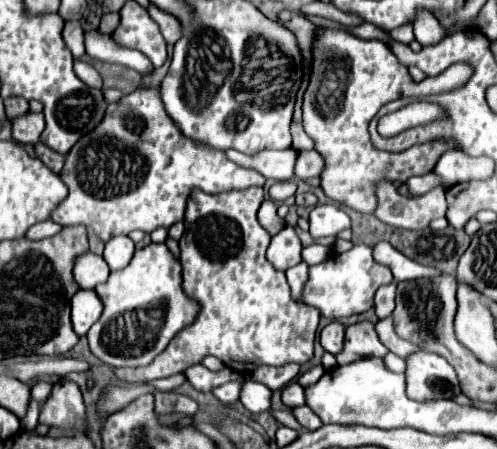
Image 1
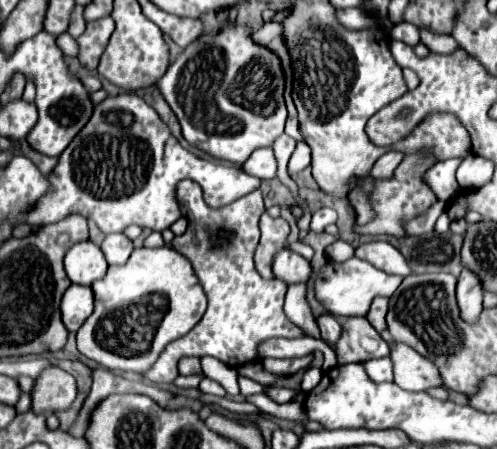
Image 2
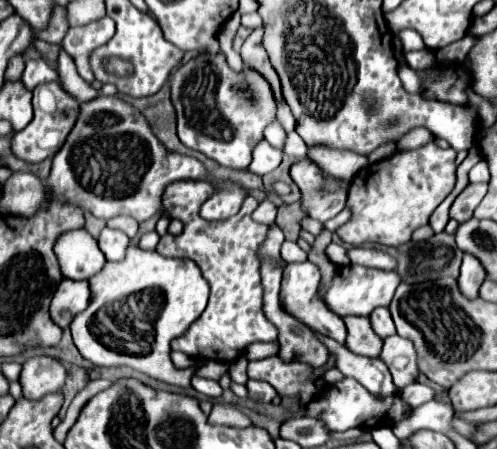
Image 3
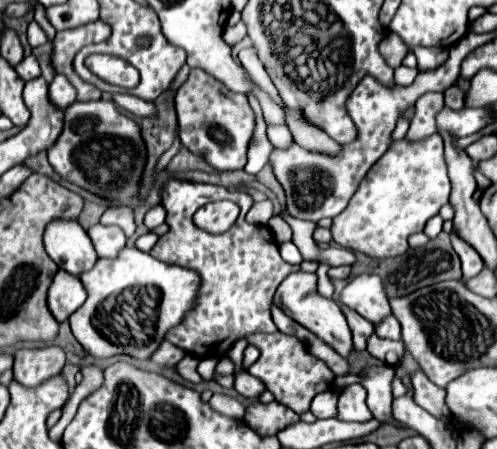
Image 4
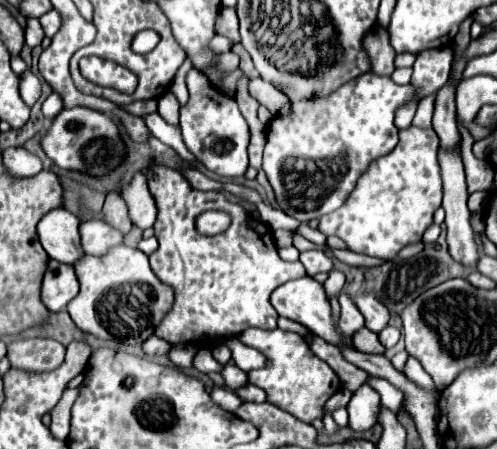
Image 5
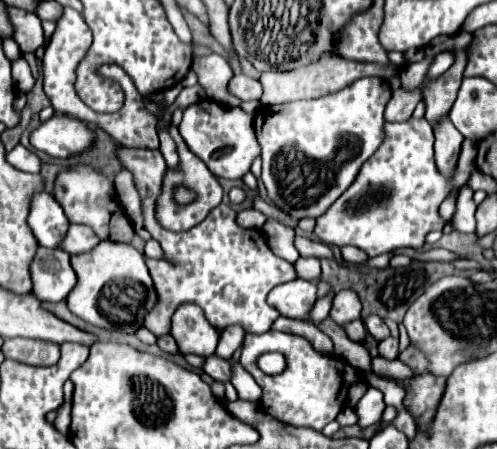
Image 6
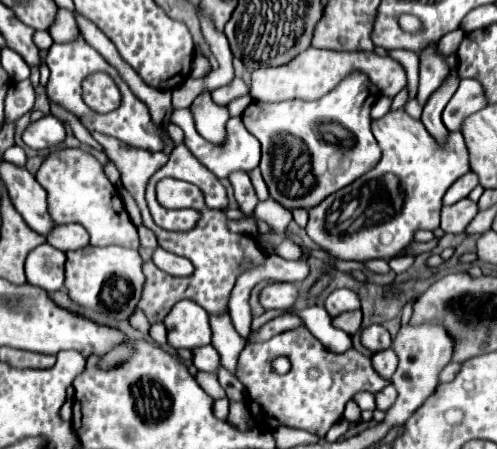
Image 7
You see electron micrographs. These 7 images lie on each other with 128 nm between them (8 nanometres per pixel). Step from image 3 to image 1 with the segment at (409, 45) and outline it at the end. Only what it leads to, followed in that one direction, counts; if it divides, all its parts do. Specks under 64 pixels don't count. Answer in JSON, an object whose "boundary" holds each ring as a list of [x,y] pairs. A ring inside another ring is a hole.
{"boundary":[[[406,24],[404,28],[396,28],[396,32],[390,32],[392,40],[396,42],[402,42],[402,44],[410,44],[414,40],[414,34],[412,34],[412,24]]]}

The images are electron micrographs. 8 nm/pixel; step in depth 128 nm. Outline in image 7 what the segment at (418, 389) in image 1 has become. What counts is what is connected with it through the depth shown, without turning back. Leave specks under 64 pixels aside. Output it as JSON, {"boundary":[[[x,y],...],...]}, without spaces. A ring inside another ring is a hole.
{"boundary":[[[356,310],[356,312],[344,312],[344,314],[336,316],[336,318],[332,320],[332,324],[334,324],[336,328],[344,330],[346,334],[354,336],[356,332],[360,332],[360,324],[362,324],[362,312],[360,312],[360,310]]]}

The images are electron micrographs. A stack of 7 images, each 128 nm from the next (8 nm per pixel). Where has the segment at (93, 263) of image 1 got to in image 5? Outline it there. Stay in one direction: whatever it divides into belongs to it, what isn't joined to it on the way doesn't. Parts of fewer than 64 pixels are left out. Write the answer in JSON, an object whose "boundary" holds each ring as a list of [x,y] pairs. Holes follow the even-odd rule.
{"boundary":[[[64,208],[52,210],[40,220],[38,236],[52,260],[74,266],[84,256],[78,226],[80,220]]]}

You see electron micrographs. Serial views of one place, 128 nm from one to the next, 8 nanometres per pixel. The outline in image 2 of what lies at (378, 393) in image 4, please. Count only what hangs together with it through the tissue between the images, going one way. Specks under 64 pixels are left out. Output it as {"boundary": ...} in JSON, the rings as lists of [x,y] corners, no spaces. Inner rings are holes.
{"boundary":[[[296,282],[288,286],[288,294],[286,294],[286,304],[284,304],[284,312],[288,314],[288,318],[294,324],[300,324],[308,336],[312,338],[320,338],[316,320],[312,316],[310,304],[306,300],[306,290],[308,290],[308,282]],[[380,358],[380,360],[368,360],[364,362],[368,376],[372,376],[372,380],[376,382],[386,382],[386,380],[394,380],[394,364],[390,358]]]}

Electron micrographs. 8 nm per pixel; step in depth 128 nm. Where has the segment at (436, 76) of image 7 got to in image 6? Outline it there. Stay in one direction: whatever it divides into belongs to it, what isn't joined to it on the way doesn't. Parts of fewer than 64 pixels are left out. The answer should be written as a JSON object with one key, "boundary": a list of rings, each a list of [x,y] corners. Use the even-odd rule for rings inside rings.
{"boundary":[[[468,48],[462,50],[454,50],[454,64],[448,72],[444,72],[444,76],[440,76],[440,80],[436,80],[436,84],[432,84],[432,88],[428,88],[428,96],[424,96],[426,102],[426,120],[434,126],[440,120],[448,118],[452,104],[456,102],[456,94],[458,88],[462,84],[464,78],[464,68],[468,64]]]}

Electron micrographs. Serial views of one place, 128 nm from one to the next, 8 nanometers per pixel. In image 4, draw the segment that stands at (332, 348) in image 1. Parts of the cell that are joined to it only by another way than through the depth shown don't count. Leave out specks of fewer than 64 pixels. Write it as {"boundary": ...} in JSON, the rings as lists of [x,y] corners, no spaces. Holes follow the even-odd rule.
{"boundary":[[[292,272],[276,290],[276,296],[274,296],[274,302],[276,306],[286,312],[292,320],[296,320],[298,324],[302,324],[304,328],[308,328],[310,332],[314,332],[318,338],[322,338],[326,344],[330,344],[340,356],[348,356],[350,350],[352,350],[352,334],[350,334],[350,328],[346,324],[346,318],[338,306],[336,300],[330,300],[330,298],[322,298],[316,290],[316,282],[318,282],[318,276],[316,274],[310,274],[310,272]]]}

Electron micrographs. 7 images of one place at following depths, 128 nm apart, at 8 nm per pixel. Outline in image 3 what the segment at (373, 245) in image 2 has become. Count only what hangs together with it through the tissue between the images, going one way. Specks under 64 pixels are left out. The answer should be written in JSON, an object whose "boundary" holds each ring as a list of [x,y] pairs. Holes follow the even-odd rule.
{"boundary":[[[354,246],[348,250],[350,262],[352,264],[362,264],[362,266],[370,266],[370,268],[380,268],[380,270],[396,270],[398,262],[394,256],[390,256],[388,252],[376,250],[376,248],[364,248],[364,246]]]}

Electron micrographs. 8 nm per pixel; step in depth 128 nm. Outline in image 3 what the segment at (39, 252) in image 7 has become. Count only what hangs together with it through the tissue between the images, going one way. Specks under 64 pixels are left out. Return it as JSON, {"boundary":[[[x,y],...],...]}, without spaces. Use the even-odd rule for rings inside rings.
{"boundary":[[[62,280],[62,284],[56,288],[56,296],[50,304],[52,320],[60,328],[68,328],[76,314],[84,312],[90,304],[90,288],[88,282],[74,282],[74,280]]]}

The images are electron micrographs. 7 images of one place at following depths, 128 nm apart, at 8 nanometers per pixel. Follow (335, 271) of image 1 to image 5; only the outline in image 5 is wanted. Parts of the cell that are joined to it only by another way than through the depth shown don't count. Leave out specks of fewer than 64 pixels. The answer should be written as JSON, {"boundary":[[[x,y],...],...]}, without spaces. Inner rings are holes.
{"boundary":[[[364,292],[352,300],[358,306],[358,310],[362,312],[362,316],[366,318],[366,328],[370,328],[372,332],[378,334],[388,324],[390,310],[374,296],[374,292]]]}

